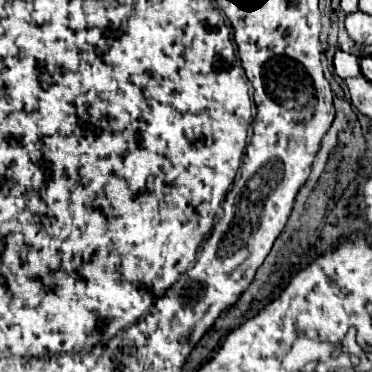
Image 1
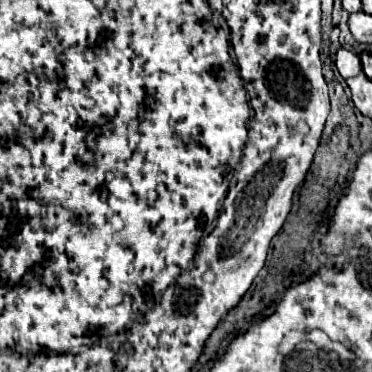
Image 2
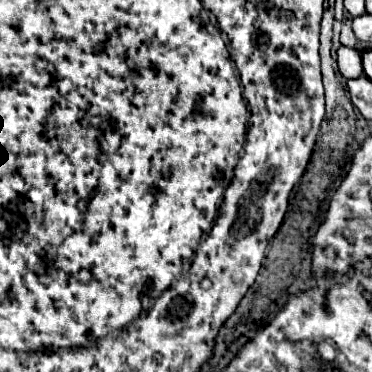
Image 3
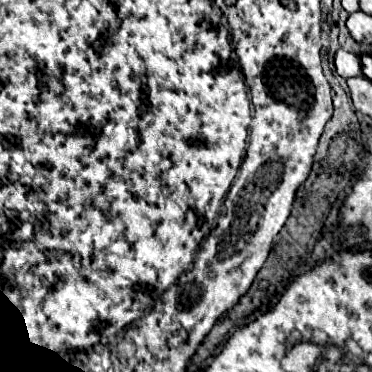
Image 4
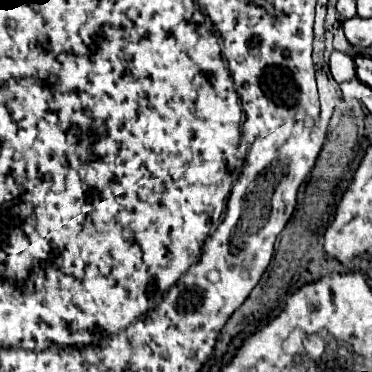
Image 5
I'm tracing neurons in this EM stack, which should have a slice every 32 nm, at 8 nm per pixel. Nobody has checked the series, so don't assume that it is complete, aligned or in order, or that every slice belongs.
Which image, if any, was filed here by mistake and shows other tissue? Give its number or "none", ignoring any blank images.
none

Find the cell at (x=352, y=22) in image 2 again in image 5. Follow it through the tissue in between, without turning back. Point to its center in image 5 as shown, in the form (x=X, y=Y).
(x=364, y=33)

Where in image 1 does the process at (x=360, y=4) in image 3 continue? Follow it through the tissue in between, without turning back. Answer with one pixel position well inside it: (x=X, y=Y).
(x=349, y=3)

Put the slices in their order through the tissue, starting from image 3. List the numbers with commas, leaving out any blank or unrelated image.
3, 5, 2, 4, 1

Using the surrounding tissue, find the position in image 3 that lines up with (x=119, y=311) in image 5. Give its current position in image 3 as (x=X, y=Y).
(x=112, y=315)

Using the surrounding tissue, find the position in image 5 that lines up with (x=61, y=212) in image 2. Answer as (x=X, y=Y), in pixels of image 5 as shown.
(x=54, y=216)

